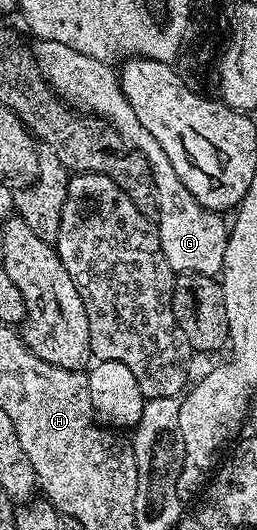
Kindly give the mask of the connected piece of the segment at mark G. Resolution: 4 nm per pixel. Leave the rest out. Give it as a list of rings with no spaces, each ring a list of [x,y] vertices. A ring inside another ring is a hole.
[[[37,38],[35,42],[31,44],[32,56],[36,59],[44,80],[52,86],[52,92],[69,107],[81,113],[91,113],[97,119],[107,119],[112,128],[130,146],[137,147],[152,166],[152,176],[156,182],[156,200],[160,210],[160,244],[173,272],[181,275],[219,276],[224,268],[229,224],[223,214],[204,207],[196,200],[194,193],[190,193],[190,189],[182,185],[182,177],[174,173],[174,165],[170,165],[170,157],[162,153],[162,145],[158,145],[158,141],[154,141],[154,137],[146,133],[134,109],[130,109],[130,103],[126,101],[126,95],[120,88],[117,68],[111,62],[86,57],[86,53],[78,53],[78,49],[70,49],[70,45],[61,45],[59,41]]]

